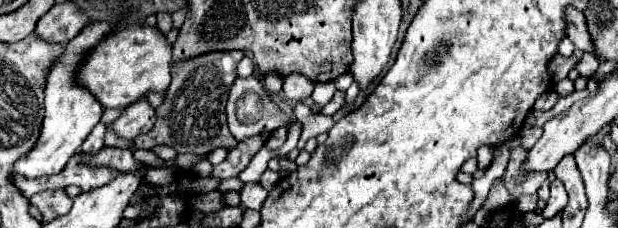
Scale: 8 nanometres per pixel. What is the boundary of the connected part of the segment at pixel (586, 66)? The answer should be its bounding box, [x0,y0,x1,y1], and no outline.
[576,55,600,77]

